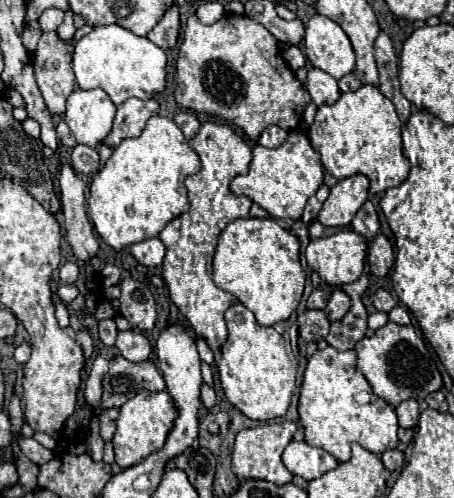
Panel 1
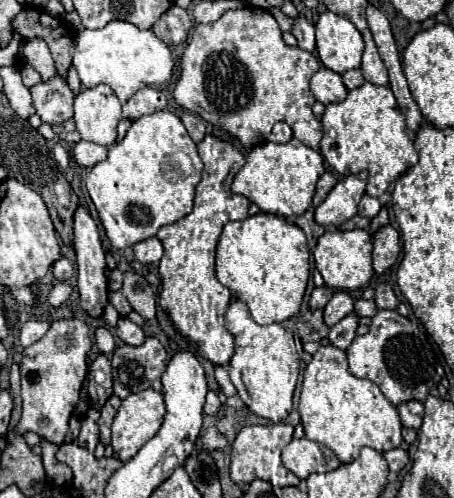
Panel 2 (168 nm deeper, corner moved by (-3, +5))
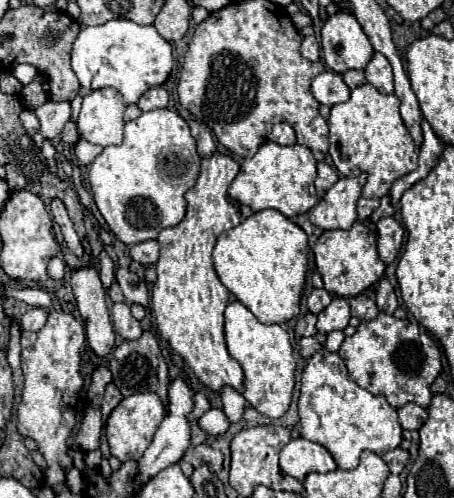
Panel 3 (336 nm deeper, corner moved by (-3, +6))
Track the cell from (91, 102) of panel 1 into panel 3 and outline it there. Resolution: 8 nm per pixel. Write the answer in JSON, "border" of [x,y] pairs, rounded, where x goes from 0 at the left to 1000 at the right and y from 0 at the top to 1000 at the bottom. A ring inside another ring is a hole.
{"border":[[[251,177],[207,181],[185,193],[172,233],[172,261],[185,281],[220,293],[264,289],[273,257],[273,205],[269,189]]]}

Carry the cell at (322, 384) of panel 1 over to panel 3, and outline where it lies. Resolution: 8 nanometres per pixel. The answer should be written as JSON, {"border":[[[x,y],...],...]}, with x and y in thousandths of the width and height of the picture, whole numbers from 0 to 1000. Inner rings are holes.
{"border":[[[718,699],[696,707],[670,739],[656,831],[665,876],[709,892],[753,944],[780,944],[802,904],[846,912],[877,900],[885,888],[885,859],[872,819],[863,819],[846,795],[824,795],[775,767],[758,723]]]}

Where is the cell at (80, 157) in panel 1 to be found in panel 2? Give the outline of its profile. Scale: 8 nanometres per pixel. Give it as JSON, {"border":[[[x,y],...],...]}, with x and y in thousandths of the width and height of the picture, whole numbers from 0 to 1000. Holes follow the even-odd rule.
{"border":[[[172,283],[163,295],[163,319],[176,335],[207,335],[211,327],[229,323],[238,311],[238,299],[198,283]]]}

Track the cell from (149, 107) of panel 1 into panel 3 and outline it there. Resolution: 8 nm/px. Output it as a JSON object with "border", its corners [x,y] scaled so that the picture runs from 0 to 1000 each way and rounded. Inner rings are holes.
{"border":[[[357,173],[330,177],[322,189],[308,193],[304,213],[308,213],[313,225],[344,221],[344,217],[366,217],[366,213],[370,213],[370,185],[366,185]]]}

